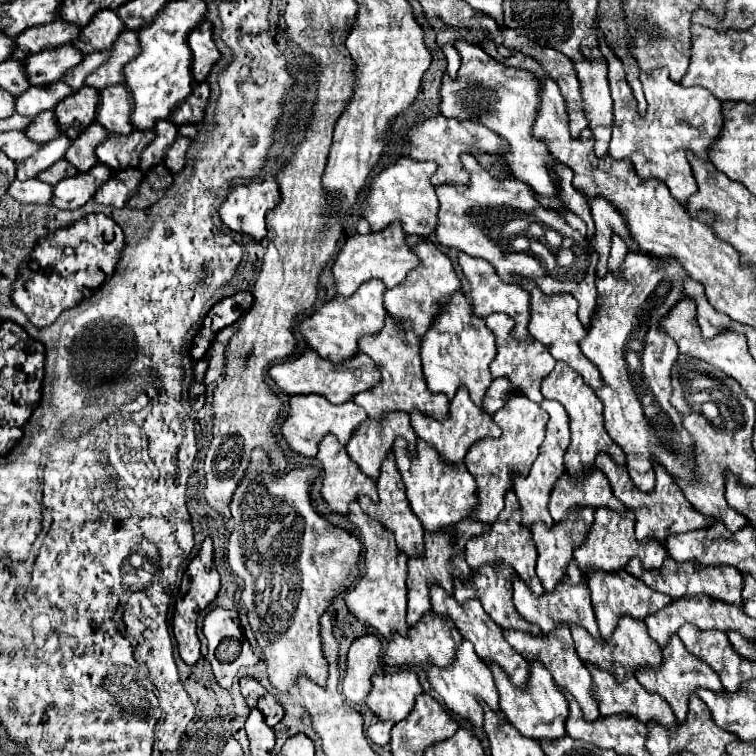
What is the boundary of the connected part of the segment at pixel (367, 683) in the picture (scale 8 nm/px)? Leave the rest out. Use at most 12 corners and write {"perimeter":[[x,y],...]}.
{"perimeter":[[377,636],[357,638],[347,652],[343,694],[361,704],[381,672]]}

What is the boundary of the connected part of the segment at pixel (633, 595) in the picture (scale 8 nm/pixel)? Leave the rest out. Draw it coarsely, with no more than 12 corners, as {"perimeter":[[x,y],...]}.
{"perimeter":[[625,570],[589,572],[603,640],[673,602]]}

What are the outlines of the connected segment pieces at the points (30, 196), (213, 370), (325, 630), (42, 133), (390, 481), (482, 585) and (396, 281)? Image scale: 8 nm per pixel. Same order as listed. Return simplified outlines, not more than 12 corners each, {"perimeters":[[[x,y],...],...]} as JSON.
{"perimeters":[[[37,178],[15,180],[9,196],[23,204],[51,204],[53,188]],[[219,338],[207,352],[209,368],[205,384],[225,374],[225,348]],[[331,614],[321,616],[321,642],[329,664],[337,664],[339,642]],[[41,112],[25,134],[47,144],[57,138],[57,118],[53,112]],[[393,454],[377,480],[379,504],[363,512],[393,532],[407,558],[423,556],[421,520],[409,508]],[[507,564],[455,580],[455,600],[477,598],[503,630],[543,636],[513,606],[513,570]],[[401,224],[351,236],[333,276],[351,296],[381,278],[399,286],[419,258]]]}

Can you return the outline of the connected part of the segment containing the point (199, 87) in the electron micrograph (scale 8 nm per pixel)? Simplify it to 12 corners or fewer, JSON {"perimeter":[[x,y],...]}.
{"perimeter":[[197,82],[179,104],[171,122],[201,124],[209,100],[209,84]]}

